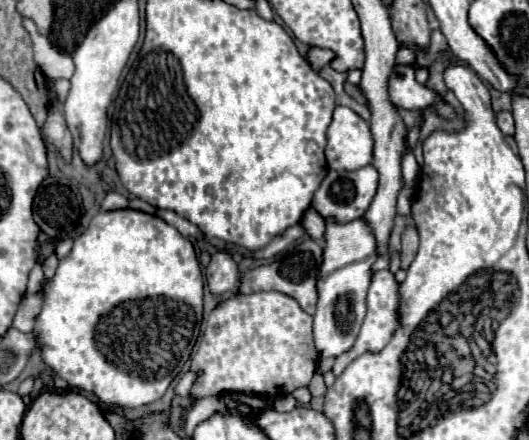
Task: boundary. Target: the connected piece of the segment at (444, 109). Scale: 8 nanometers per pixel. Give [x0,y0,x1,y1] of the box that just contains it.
[388,66,454,118]

